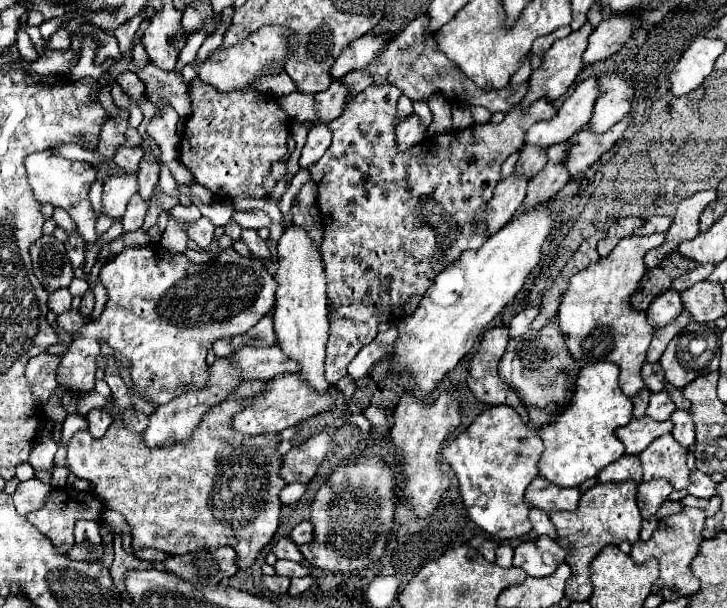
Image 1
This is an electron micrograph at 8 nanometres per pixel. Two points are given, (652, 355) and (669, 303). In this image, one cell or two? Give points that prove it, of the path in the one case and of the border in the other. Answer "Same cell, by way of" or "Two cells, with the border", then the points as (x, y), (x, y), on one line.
Two cells, with the border (655, 328), (661, 328), (671, 323), (671, 321), (674, 318), (677, 318), (681, 314), (681, 311), (683, 311), (684, 308)

